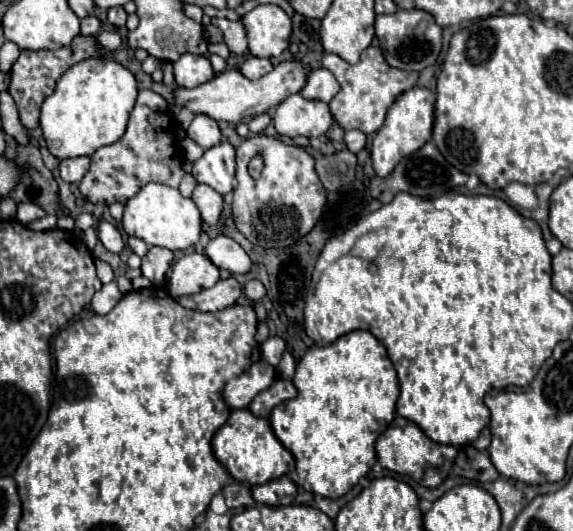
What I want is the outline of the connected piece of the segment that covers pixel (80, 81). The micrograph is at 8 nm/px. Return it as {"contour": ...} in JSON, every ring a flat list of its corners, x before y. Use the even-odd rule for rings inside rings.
{"contour":[[86,59,72,65,58,81,52,95,40,107,40,129,48,151,56,159,92,155,96,149,116,143,136,103,138,87,134,75,114,59]]}

